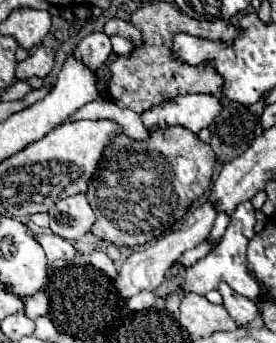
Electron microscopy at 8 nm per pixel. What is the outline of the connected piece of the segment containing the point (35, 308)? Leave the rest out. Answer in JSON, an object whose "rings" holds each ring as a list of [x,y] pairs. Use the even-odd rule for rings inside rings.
{"rings":[[[43,289],[39,290],[33,297],[25,302],[26,316],[35,320],[37,317],[47,315],[49,303],[50,301],[45,291]]]}

